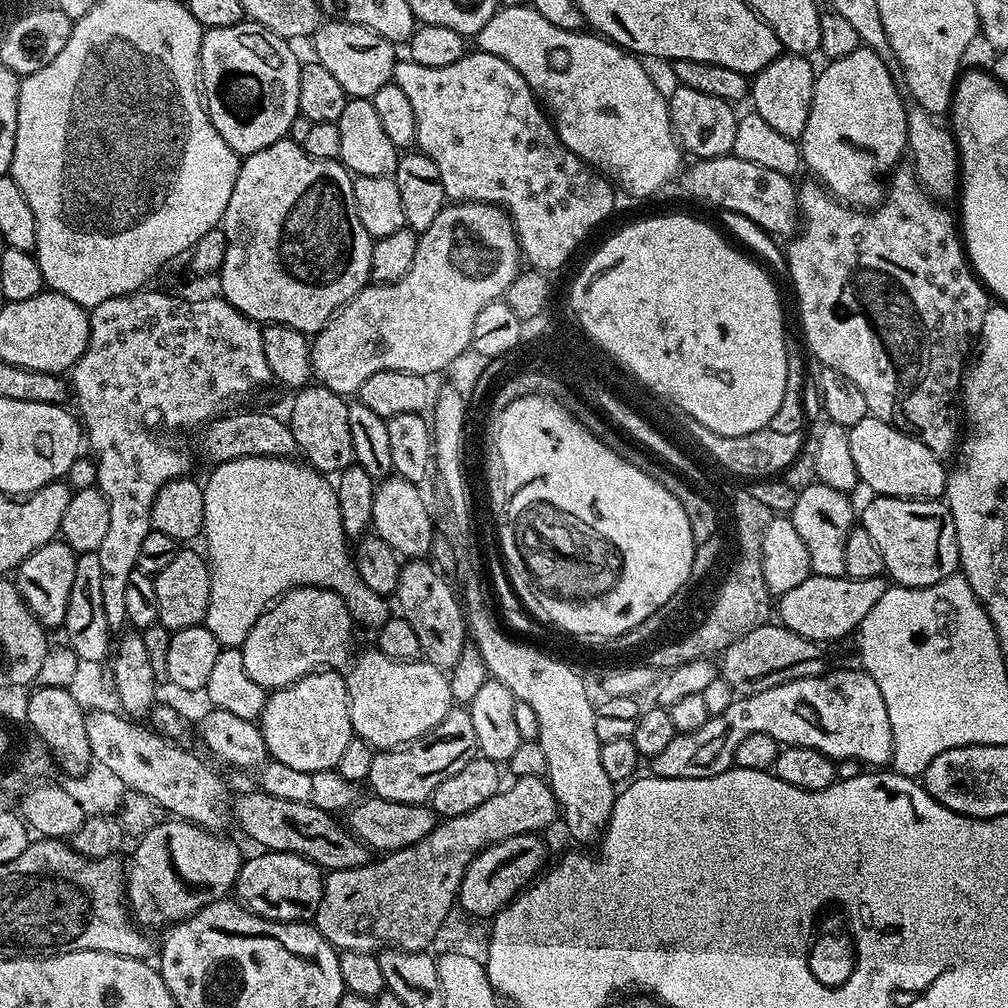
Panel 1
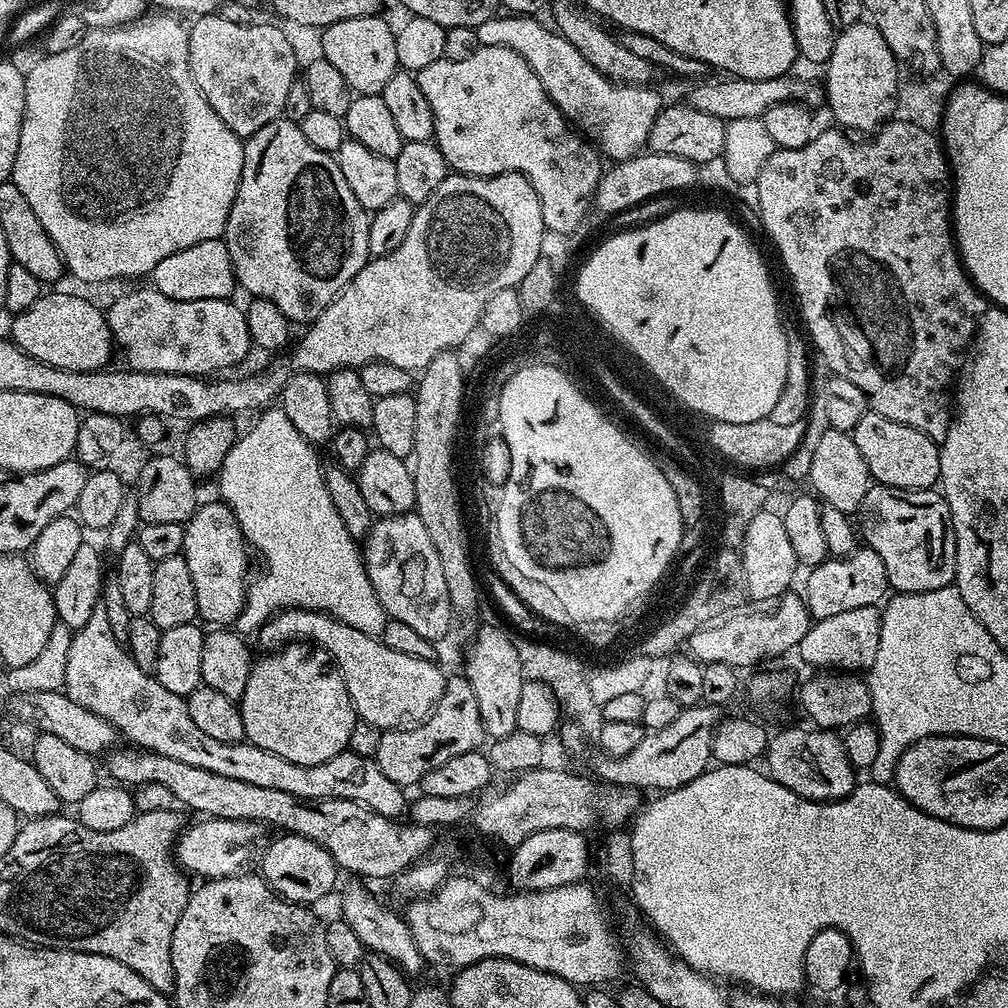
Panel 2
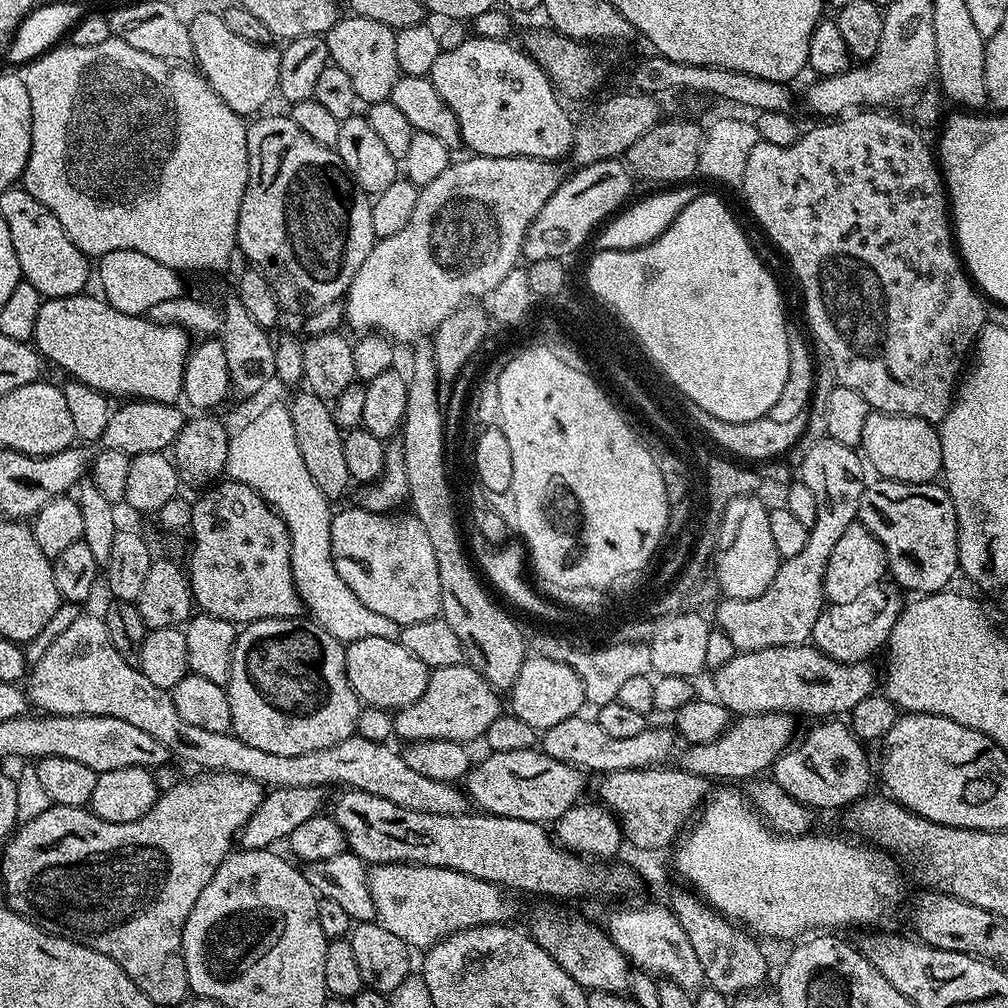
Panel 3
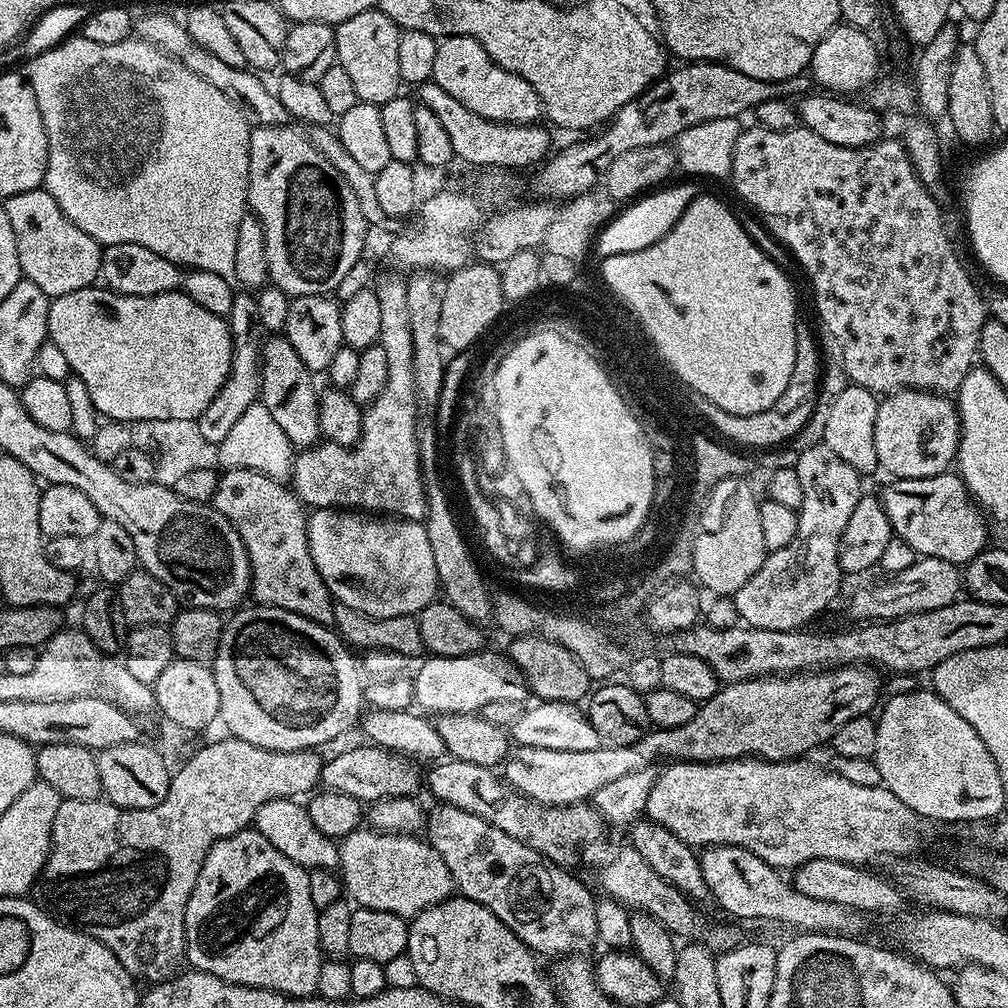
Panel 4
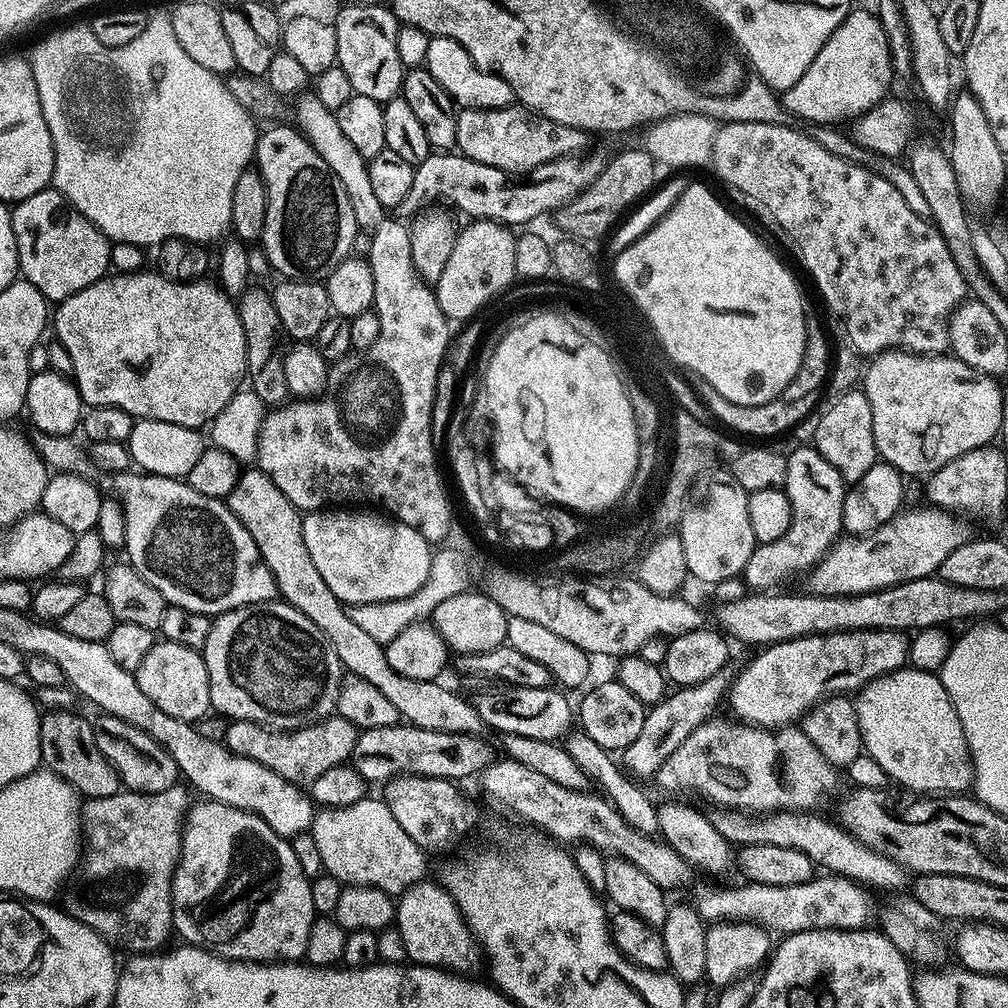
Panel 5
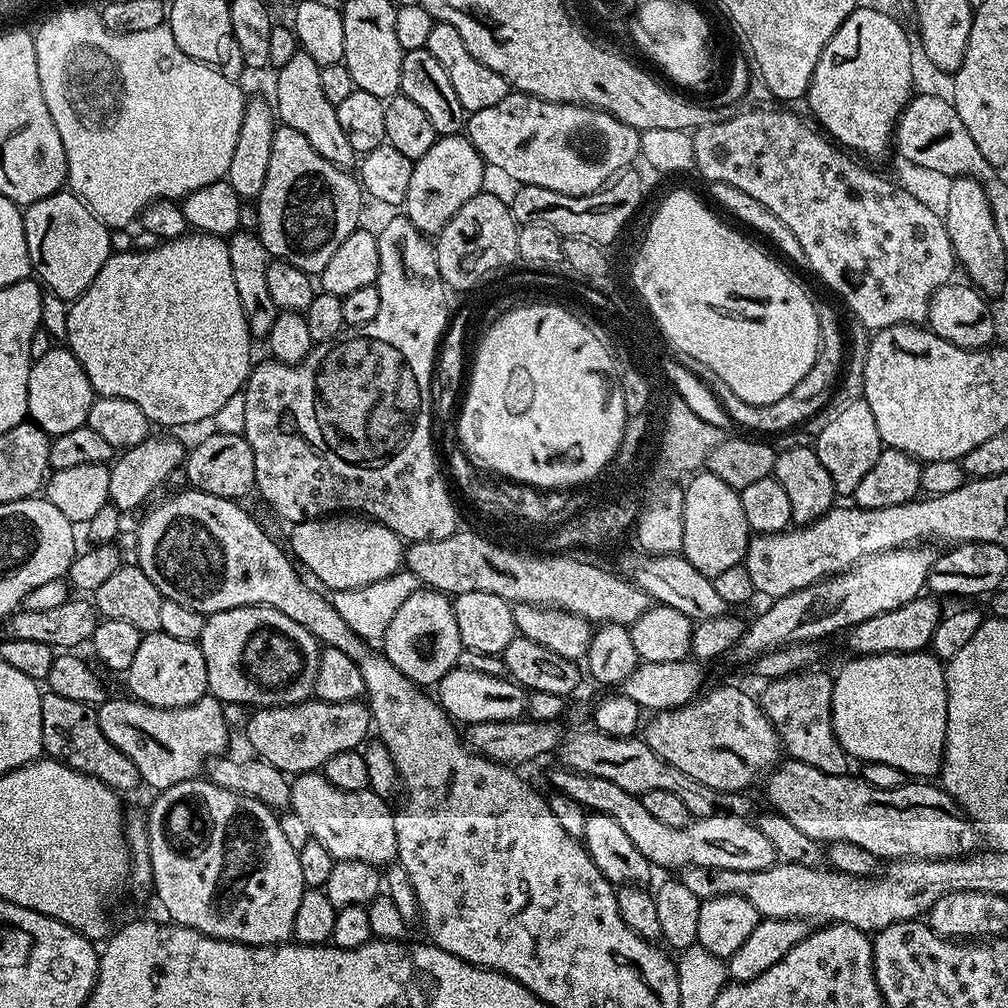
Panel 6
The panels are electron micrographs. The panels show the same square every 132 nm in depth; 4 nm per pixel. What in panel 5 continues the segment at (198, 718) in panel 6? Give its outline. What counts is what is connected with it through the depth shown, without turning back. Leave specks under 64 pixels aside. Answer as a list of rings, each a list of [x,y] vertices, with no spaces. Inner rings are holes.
[[[103,714],[95,717],[92,729],[94,730],[94,742],[98,742],[98,750],[114,766],[114,770],[120,775],[120,783],[130,792],[161,792],[167,788],[177,787],[178,773],[174,758],[158,746],[152,738],[130,726],[128,722],[122,722],[122,718],[114,718]]]

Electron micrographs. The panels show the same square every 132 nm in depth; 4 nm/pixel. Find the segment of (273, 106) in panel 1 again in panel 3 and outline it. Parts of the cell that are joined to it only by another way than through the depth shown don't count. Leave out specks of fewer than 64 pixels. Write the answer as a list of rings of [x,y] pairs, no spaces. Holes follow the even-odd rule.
[[[219,11],[198,13],[188,24],[188,37],[192,43],[195,67],[200,75],[207,80],[208,85],[218,94],[218,98],[222,98],[222,102],[226,102],[226,106],[230,106],[230,110],[234,110],[238,115],[245,118],[252,118],[267,109],[264,107],[267,106],[268,99],[272,95],[275,97],[278,92],[280,53],[275,47],[246,42],[246,38],[242,38],[239,34],[230,31],[230,26],[226,26],[224,17]]]

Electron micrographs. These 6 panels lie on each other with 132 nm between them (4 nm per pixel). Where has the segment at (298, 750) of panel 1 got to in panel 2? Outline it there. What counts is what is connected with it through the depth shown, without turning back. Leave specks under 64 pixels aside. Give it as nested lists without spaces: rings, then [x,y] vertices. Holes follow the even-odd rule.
[[[293,642],[291,644],[286,644],[282,648],[277,648],[275,650],[269,651],[267,654],[264,654],[264,657],[257,659],[255,663],[253,663],[252,669],[250,670],[250,676],[246,678],[246,690],[242,694],[242,698],[239,700],[240,705],[240,713],[242,714],[242,726],[244,727],[244,740],[247,743],[253,744],[254,746],[262,746],[262,750],[270,750],[270,754],[278,754],[278,758],[286,758],[286,762],[298,762],[302,766],[318,766],[318,762],[326,762],[326,758],[334,758],[339,752],[345,751],[348,747],[348,743],[350,742],[350,730],[354,730],[354,726],[356,725],[356,721],[358,719],[356,710],[352,706],[350,694],[346,690],[346,686],[344,685],[344,677],[340,675],[337,671],[337,667],[332,659],[329,656],[328,651],[318,644],[314,644],[311,642]]]

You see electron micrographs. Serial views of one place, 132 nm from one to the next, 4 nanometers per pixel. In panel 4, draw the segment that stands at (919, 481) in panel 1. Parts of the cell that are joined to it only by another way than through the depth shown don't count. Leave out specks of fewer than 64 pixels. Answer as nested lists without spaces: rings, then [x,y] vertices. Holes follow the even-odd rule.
[[[905,388],[899,392],[885,395],[878,403],[878,414],[874,418],[874,450],[878,450],[878,462],[883,471],[889,472],[889,477],[902,480],[917,480],[918,478],[930,478],[939,472],[949,471],[950,465],[956,459],[956,448],[960,444],[960,414],[951,399],[947,395],[938,392],[919,392],[916,388]]]

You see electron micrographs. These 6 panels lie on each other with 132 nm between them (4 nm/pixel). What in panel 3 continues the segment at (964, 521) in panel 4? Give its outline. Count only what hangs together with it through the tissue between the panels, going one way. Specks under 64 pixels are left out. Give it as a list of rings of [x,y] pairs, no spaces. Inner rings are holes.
[[[883,478],[873,481],[860,499],[858,520],[884,547],[891,579],[901,589],[916,592],[912,594],[942,591],[952,575],[957,575],[960,562],[956,511],[947,488],[936,482],[907,484]]]

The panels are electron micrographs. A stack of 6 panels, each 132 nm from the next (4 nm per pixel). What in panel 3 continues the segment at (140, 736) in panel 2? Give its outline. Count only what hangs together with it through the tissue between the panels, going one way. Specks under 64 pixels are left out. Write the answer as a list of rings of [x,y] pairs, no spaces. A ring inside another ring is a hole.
[[[81,614],[69,627],[50,644],[50,648],[42,655],[37,664],[31,665],[26,677],[26,695],[33,705],[36,704],[41,713],[54,716],[109,716],[122,718],[122,722],[130,722],[130,726],[138,726],[138,730],[146,730],[153,738],[158,738],[162,746],[166,746],[173,757],[185,760],[188,764],[197,764],[197,769],[213,772],[233,772],[249,776],[261,786],[274,788],[297,788],[298,786],[314,786],[327,789],[328,784],[344,784],[345,789],[357,792],[378,794],[378,798],[386,798],[390,802],[398,802],[398,806],[406,806],[410,810],[418,810],[426,814],[446,814],[447,816],[463,816],[469,811],[470,801],[463,791],[459,792],[456,784],[436,782],[434,778],[426,778],[406,766],[403,755],[395,752],[391,743],[370,742],[361,736],[352,735],[334,746],[326,746],[322,750],[310,750],[310,754],[270,754],[266,750],[258,750],[258,746],[250,746],[250,742],[242,742],[231,731],[215,732],[202,730],[198,726],[190,726],[185,722],[178,710],[174,710],[171,695],[165,689],[154,686],[150,678],[146,678],[133,661],[122,658],[118,650],[114,650],[114,642],[110,642],[110,632],[106,630],[103,619],[99,615]]]

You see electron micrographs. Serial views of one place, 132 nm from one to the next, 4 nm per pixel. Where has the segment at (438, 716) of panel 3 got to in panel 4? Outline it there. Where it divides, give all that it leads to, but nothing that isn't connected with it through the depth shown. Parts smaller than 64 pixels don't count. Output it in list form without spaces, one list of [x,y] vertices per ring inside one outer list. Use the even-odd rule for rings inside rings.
[[[481,650],[465,656],[429,655],[428,660],[421,659],[420,669],[412,680],[416,695],[415,707],[428,714],[445,716],[455,712],[479,714],[482,706],[489,705],[490,702],[524,704],[529,699],[530,689],[522,670],[503,651],[488,651]]]

